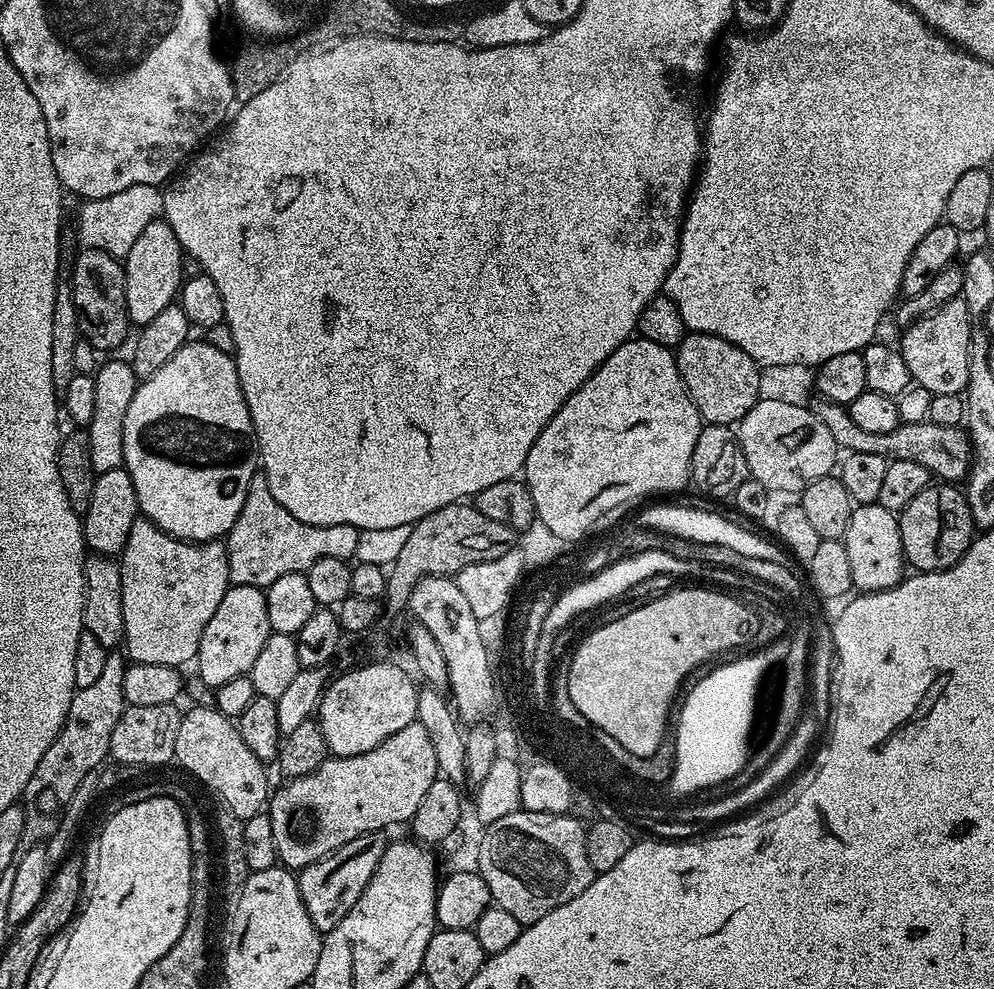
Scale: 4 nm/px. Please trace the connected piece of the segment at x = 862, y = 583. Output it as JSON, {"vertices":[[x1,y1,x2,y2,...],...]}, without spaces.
{"vertices":[[877,503,853,507,848,529,844,531,842,539,846,546,846,554,850,554,853,589,861,593,881,592,893,588,905,579,906,561,897,513,886,510]]}

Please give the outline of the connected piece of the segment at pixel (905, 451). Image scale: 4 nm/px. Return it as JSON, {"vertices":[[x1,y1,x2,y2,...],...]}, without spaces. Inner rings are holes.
{"vertices":[[823,398,817,401,817,404,814,404,817,418,826,425,826,430,830,430,837,449,845,453,878,454,887,456,889,461,918,462,918,466,926,466,929,474,944,482,960,482,968,475,968,470,972,466,972,446,963,427,938,426,931,422,923,422,924,424,902,422,897,428,890,430,890,434,866,434,866,430,860,429,855,424,854,418,850,418,845,405,835,404]]}

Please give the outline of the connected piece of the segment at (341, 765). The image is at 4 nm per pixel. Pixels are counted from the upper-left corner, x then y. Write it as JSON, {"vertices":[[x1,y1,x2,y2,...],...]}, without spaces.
{"vertices":[[417,722,402,726,398,734,390,734,374,750,357,756,332,756,305,776,291,777,280,789,271,793,266,805,270,827,274,829,276,859,289,870,299,870,329,856,334,850,354,842,354,838,368,836,372,832,384,832,391,824,407,825,414,810,422,803,430,782,438,779,434,745,425,726]]}

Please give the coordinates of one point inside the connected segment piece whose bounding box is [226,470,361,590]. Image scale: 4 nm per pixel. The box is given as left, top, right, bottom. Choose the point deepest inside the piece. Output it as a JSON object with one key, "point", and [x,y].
{"point":[266,542]}

